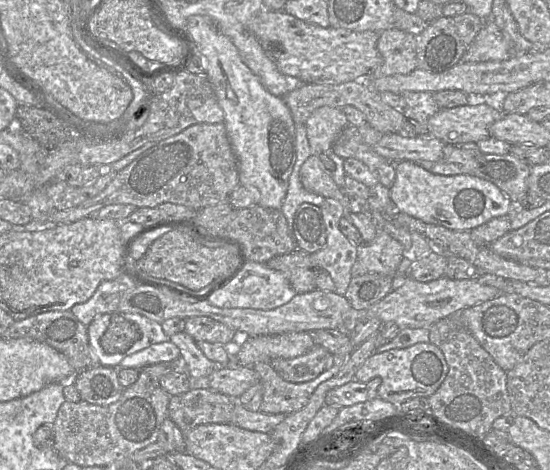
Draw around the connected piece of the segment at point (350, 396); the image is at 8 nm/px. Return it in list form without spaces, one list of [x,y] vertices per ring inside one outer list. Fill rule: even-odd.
[[[375,377],[368,382],[352,380],[340,387],[330,390],[325,396],[325,404],[337,407],[352,406],[377,397],[381,378]]]

